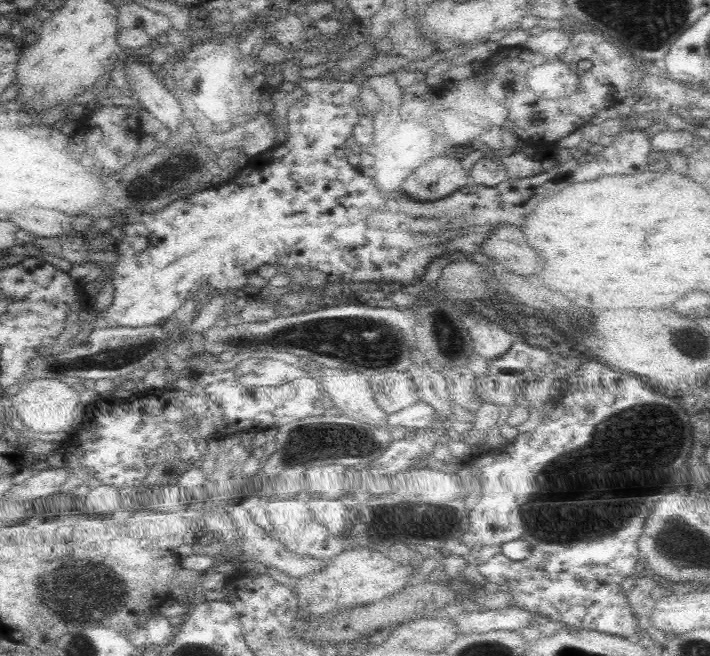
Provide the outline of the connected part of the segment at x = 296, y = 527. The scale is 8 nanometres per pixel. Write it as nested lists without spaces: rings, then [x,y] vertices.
[[[297,493],[287,498],[276,498],[265,504],[265,509],[270,516],[273,536],[280,539],[287,549],[296,555],[329,560],[346,549],[340,537],[334,536],[314,516],[309,503],[297,499]]]

